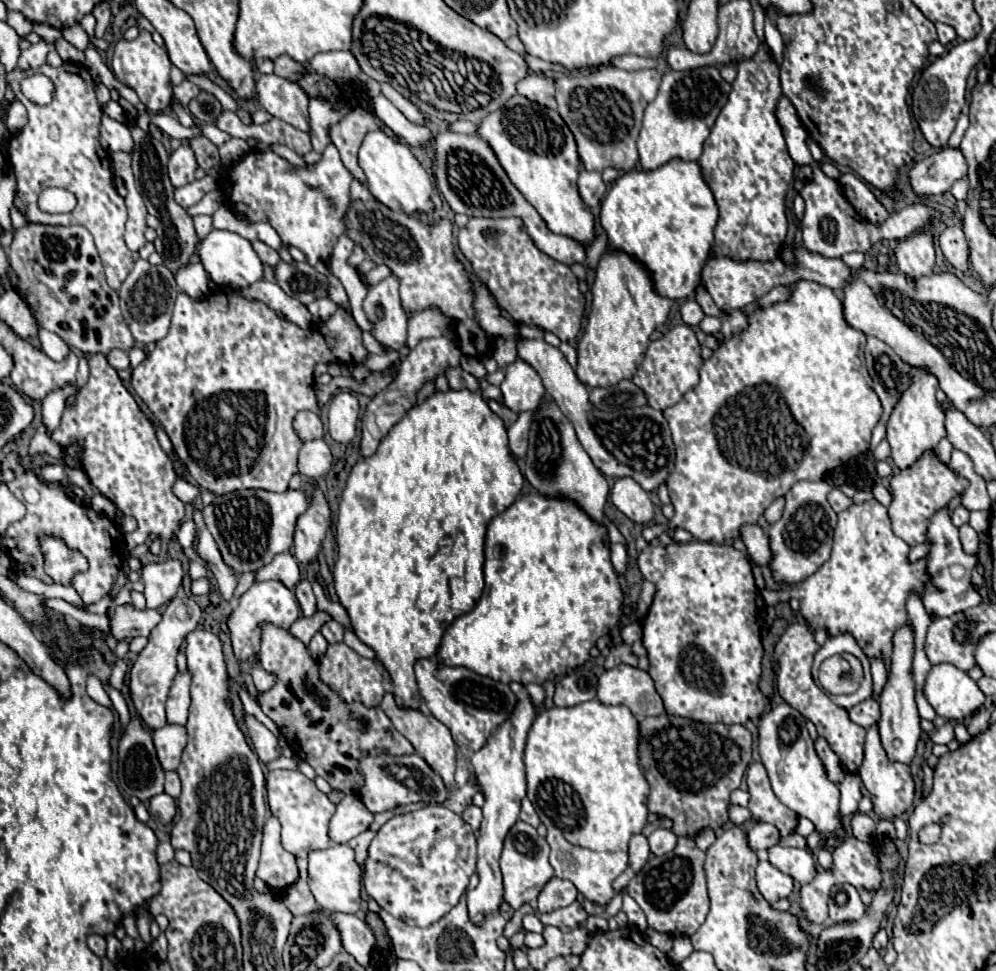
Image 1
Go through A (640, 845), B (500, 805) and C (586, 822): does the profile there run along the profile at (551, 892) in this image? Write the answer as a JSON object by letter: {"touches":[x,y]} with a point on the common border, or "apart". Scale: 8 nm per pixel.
{"A":"apart","B":"apart","C":{"touches":[569,881]}}

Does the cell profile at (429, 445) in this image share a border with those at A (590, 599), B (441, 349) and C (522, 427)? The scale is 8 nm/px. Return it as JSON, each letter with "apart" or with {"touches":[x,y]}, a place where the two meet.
{"A":{"touches":[482,574]},"B":{"touches":[389,431]},"C":{"touches":[508,447]}}

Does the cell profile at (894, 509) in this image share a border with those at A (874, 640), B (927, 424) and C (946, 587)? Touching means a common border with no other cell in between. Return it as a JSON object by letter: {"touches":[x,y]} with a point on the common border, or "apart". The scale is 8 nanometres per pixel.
{"A":{"touches":[893,530]},"B":{"touches":[917,458]},"C":{"touches":[929,522]}}

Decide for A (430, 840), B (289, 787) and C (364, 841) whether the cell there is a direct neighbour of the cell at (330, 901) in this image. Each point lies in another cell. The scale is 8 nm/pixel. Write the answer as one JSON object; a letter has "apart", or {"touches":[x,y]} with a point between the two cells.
{"A":{"touches":[361,879]},"B":{"touches":[318,849]},"C":{"touches":[354,855]}}

